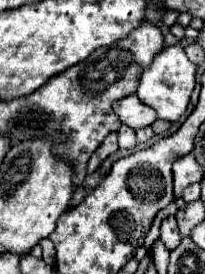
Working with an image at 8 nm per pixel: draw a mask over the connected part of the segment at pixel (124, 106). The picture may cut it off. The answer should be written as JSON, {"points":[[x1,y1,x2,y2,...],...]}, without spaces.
{"points":[[127,95,127,97,119,99,119,101,115,101,113,111,119,115,121,123,129,125,131,129,149,127,157,119,155,111,149,105,145,105,143,101,139,101,137,95]]}

